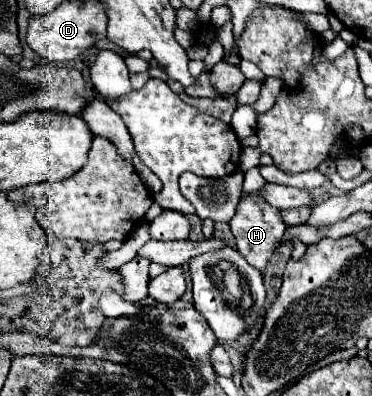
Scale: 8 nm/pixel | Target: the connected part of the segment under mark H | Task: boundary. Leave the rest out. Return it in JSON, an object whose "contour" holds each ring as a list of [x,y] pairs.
{"contour":[[[253,190],[249,192],[247,196],[241,198],[239,206],[237,206],[237,212],[235,216],[231,218],[229,226],[231,226],[231,232],[235,236],[235,246],[237,250],[243,254],[243,258],[255,266],[257,270],[265,270],[271,254],[275,252],[277,248],[277,242],[279,238],[283,236],[283,232],[287,230],[285,222],[281,220],[281,210],[279,208],[273,208],[273,206],[267,206],[267,202],[263,202],[263,198],[259,198],[259,190]]]}

